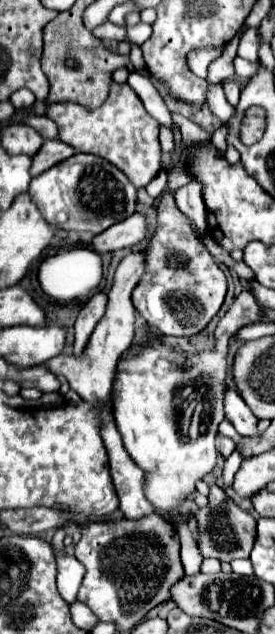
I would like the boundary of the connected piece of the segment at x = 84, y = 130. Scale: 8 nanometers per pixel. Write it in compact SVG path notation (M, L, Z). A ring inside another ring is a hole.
M111 83L111 91L109 91L107 101L95 111L89 111L77 103L51 103L51 105L45 105L45 115L57 123L59 139L63 139L63 143L75 147L75 151L99 155L99 157L107 159L109 163L115 163L133 181L133 185L137 189L144 188L161 169L159 123L145 111L141 99L135 95L135 91L127 83L125 85Z

